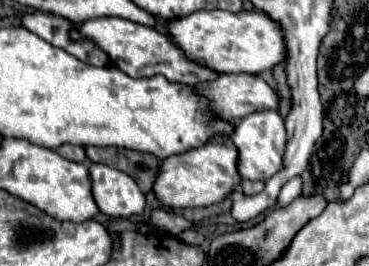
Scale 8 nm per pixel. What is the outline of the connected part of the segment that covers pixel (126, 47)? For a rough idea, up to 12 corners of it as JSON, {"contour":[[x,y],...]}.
{"contour":[[104,16],[72,28],[132,78],[192,86],[218,76],[166,34]]}

